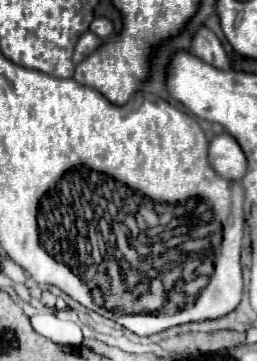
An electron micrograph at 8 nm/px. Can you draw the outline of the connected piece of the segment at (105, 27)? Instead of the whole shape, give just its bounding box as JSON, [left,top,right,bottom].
[91,17,113,38]

